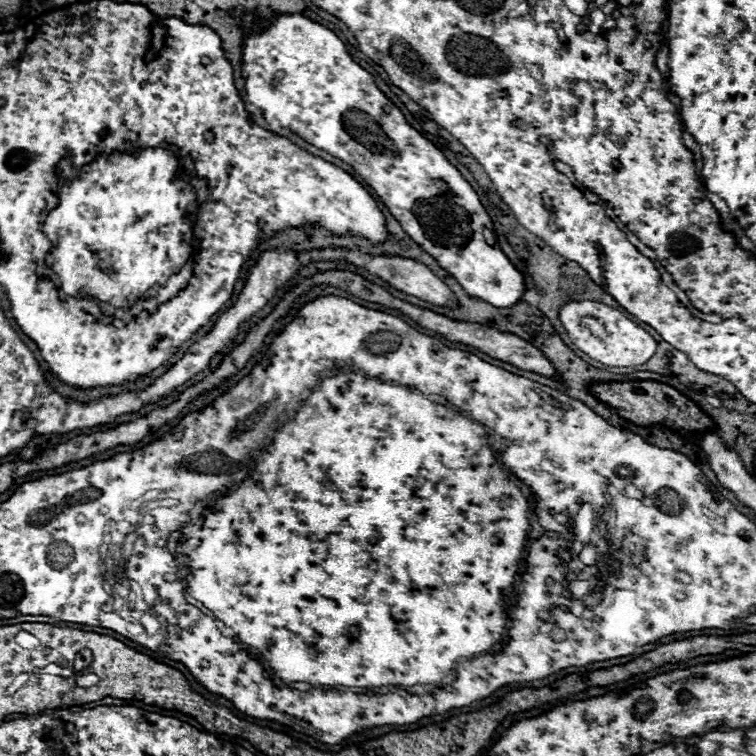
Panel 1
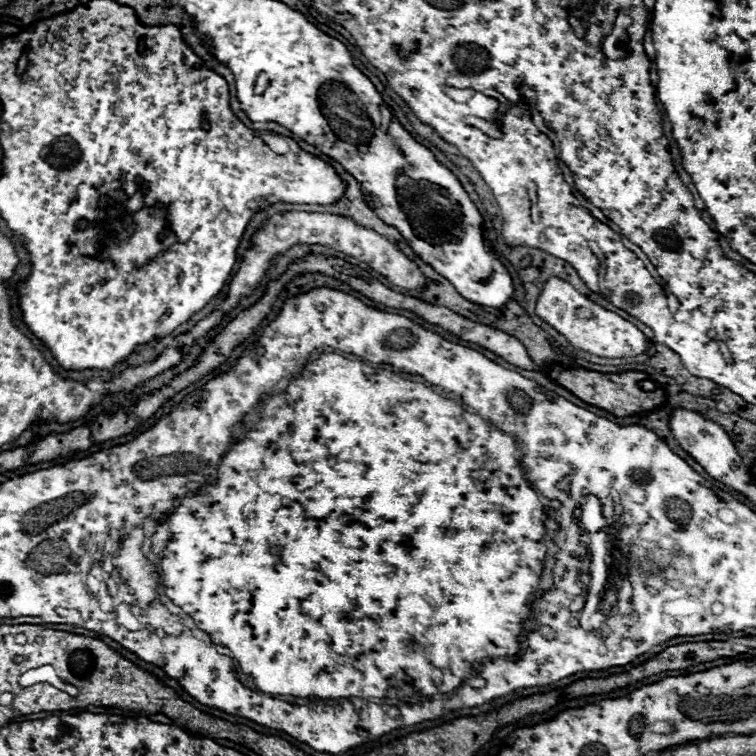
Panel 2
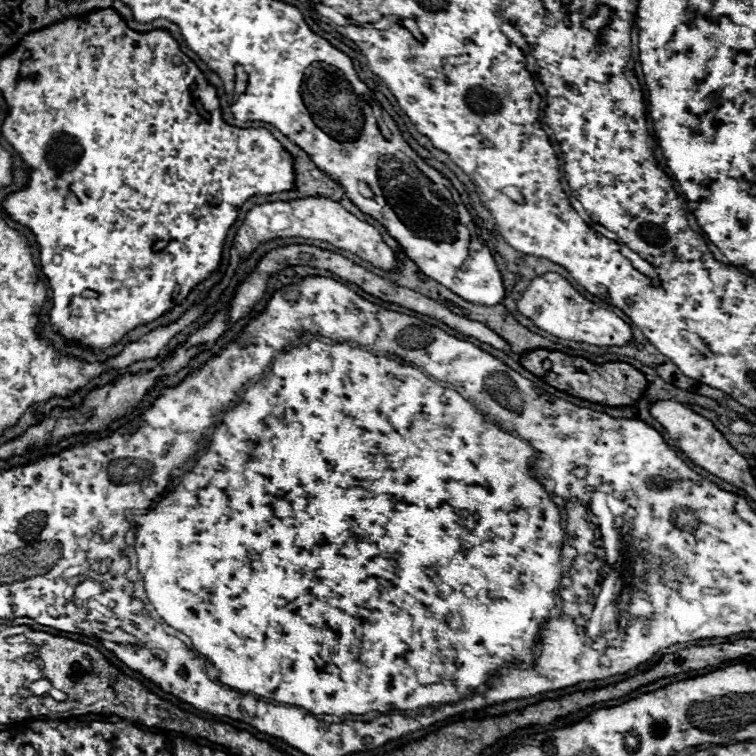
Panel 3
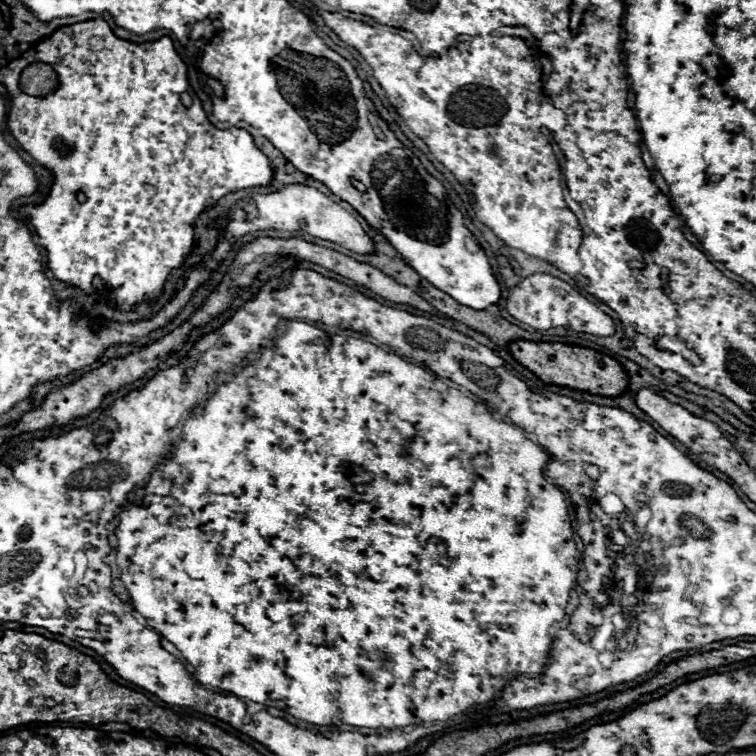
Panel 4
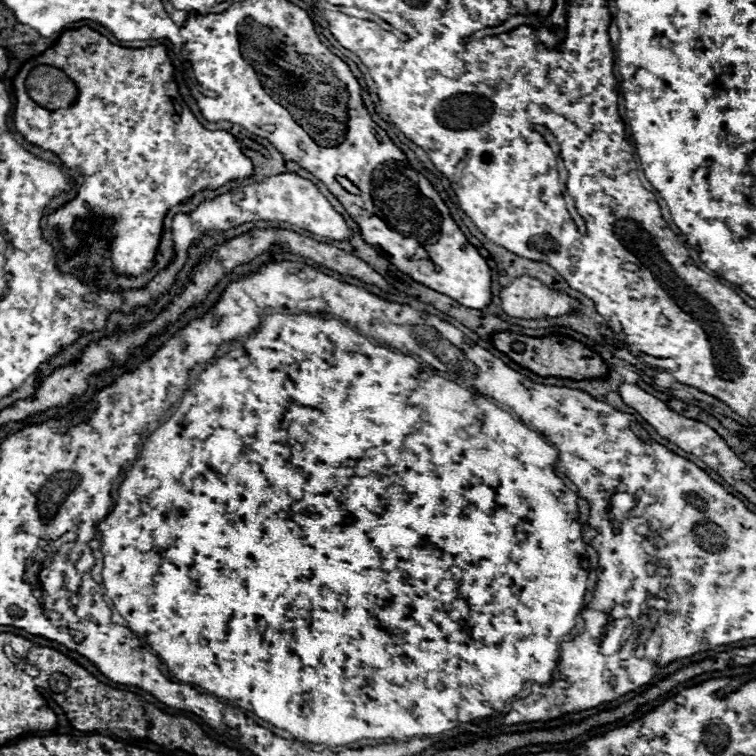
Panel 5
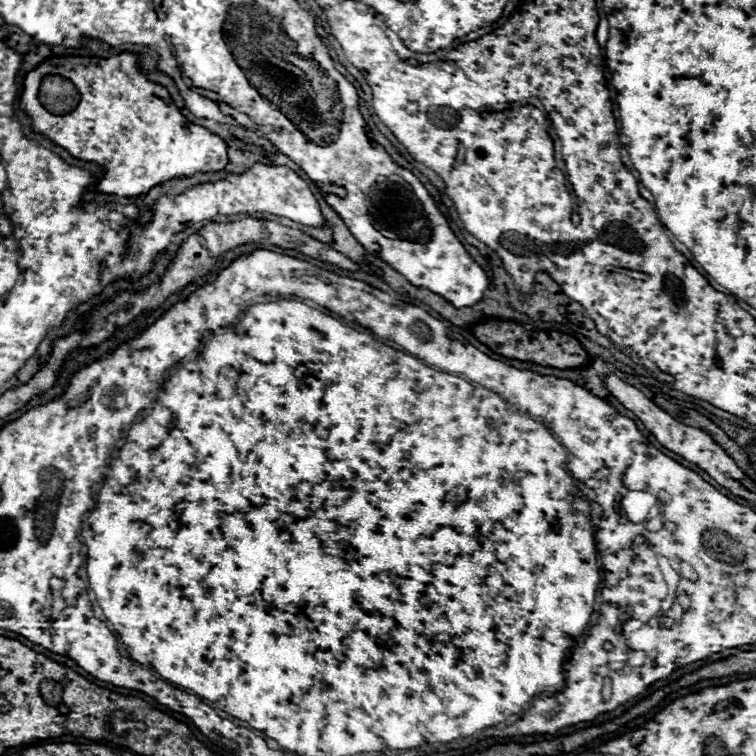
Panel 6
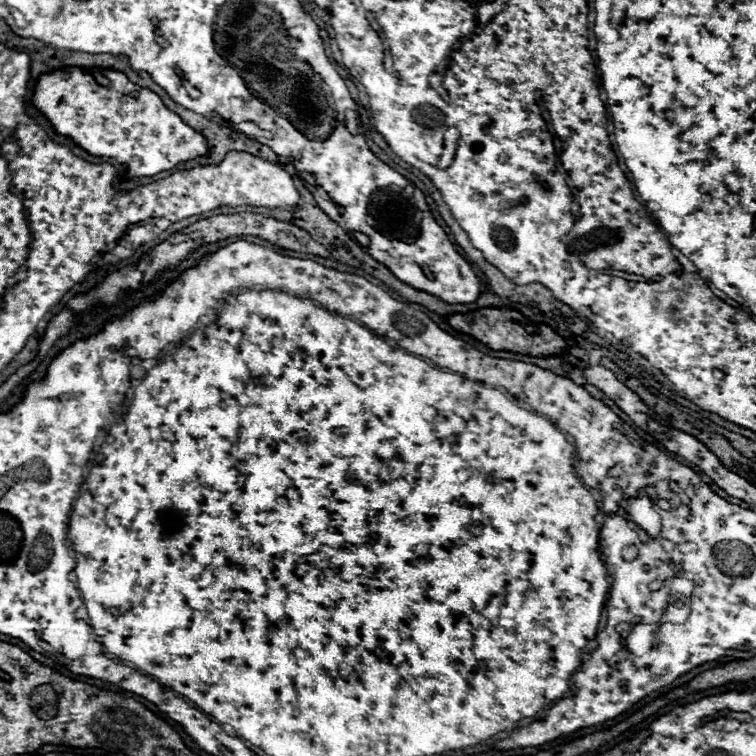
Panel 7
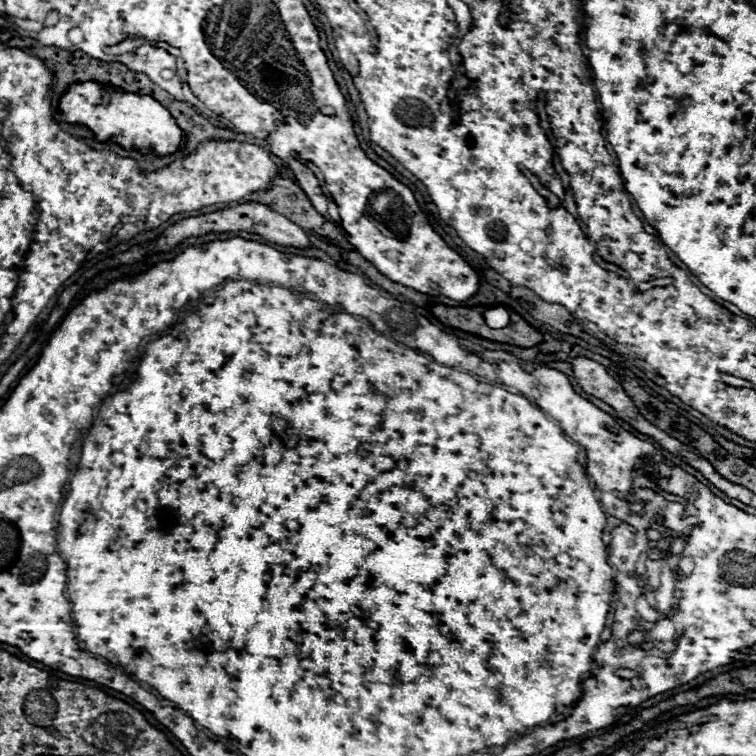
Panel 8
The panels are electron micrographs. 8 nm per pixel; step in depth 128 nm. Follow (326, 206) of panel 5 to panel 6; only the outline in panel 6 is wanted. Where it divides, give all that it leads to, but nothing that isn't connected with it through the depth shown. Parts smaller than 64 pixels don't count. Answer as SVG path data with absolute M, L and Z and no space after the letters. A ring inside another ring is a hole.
M254 164L242 176L228 176L226 180L220 180L216 184L200 184L176 198L162 196L154 208L154 224L142 230L142 238L144 238L142 242L148 244L146 250L150 252L150 258L152 256L156 258L160 252L166 250L166 246L170 244L170 238L186 228L188 220L206 220L216 214L230 216L230 214L242 214L242 212L248 212L248 214L268 212L274 216L300 222L304 226L314 226L314 228L324 228L326 224L320 204L314 198L310 186L292 168ZM148 230L152 230L152 238L148 236Z

